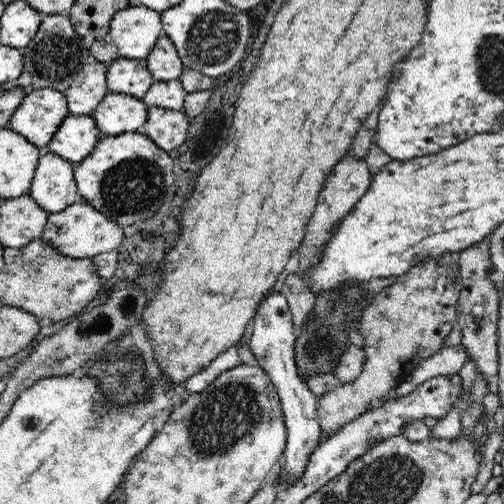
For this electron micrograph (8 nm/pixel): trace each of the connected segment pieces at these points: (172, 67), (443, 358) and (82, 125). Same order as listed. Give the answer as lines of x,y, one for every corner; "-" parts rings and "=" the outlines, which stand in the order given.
161,35
152,52
145,58
152,77
158,82
167,82
180,79
185,70
178,49
170,41
170,37
=
462,344
438,350
436,354
422,360
412,372
405,376
404,380
396,386
394,395
397,395
397,398
402,398
402,396
410,394
424,380
430,380
434,376
459,374
467,356
466,349
462,347
=
68,115
46,151
76,164
97,148
101,138
94,117

